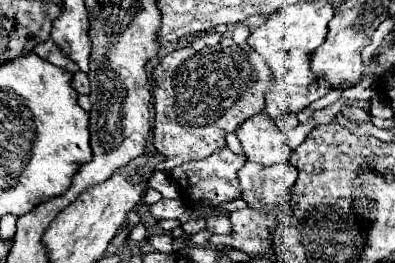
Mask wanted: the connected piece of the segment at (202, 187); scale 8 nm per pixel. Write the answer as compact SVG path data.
M228 147L218 149L206 159L200 161L188 161L176 169L170 171L170 179L178 185L180 191L180 201L186 207L202 209L202 207L218 207L224 201L234 201L240 199L240 183L238 183L238 169L242 167L242 155L232 153Z

